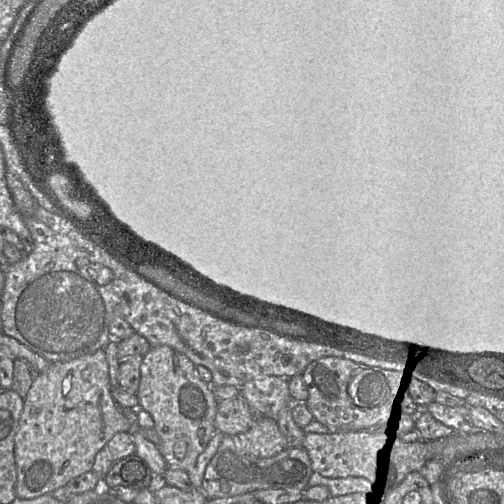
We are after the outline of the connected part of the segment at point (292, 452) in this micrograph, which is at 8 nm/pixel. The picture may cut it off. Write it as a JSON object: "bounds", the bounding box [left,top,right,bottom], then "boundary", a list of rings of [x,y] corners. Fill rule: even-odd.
{"bounds":[200,435,312,499],"boundary":[[[224,435],[215,455],[205,469],[200,489],[207,499],[227,498],[270,488],[284,489],[290,494],[302,497],[312,473],[308,453],[302,445],[285,448],[268,458],[256,458],[244,453],[233,437]]]}

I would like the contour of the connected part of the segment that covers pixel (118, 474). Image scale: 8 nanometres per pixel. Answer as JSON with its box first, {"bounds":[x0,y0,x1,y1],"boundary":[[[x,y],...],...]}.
{"bounds":[102,453,153,489],"boundary":[[[135,453],[113,463],[110,471],[102,477],[102,488],[124,486],[134,489],[148,488],[153,472],[145,460]]]}

